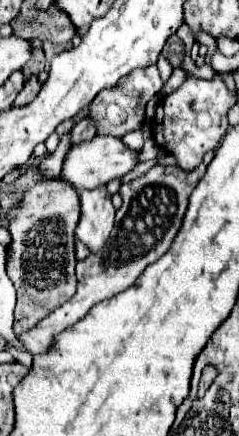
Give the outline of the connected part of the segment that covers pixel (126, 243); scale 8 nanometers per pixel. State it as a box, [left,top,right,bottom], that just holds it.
[20,164,206,354]

